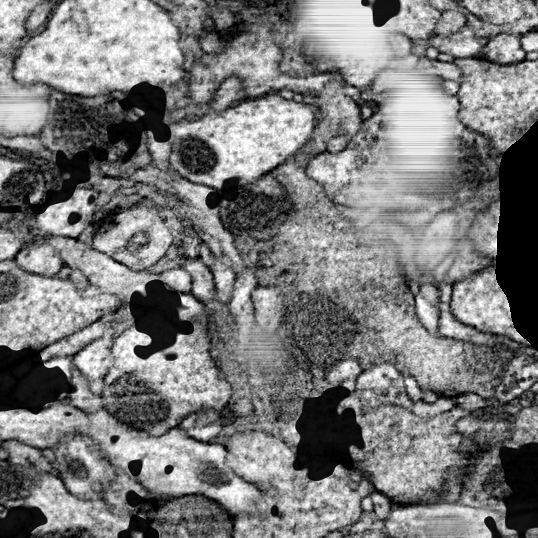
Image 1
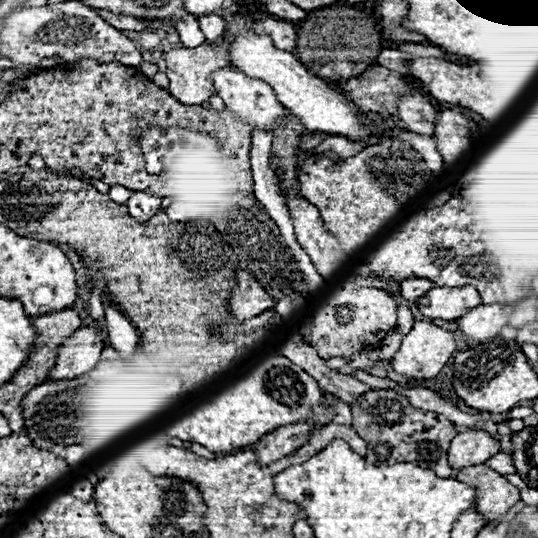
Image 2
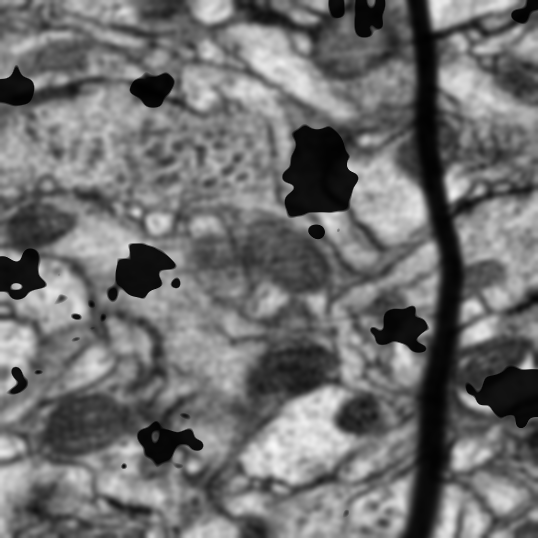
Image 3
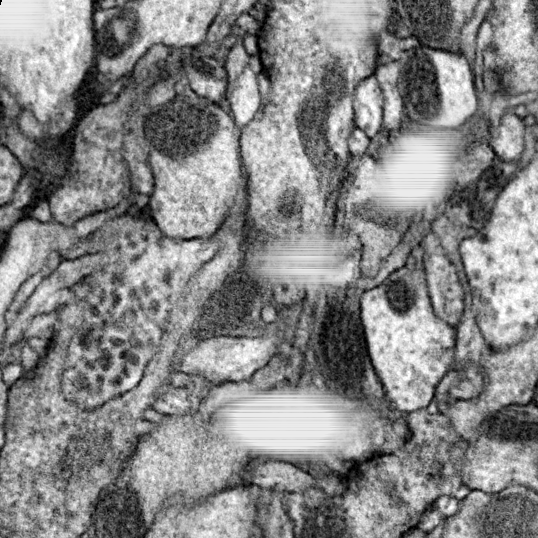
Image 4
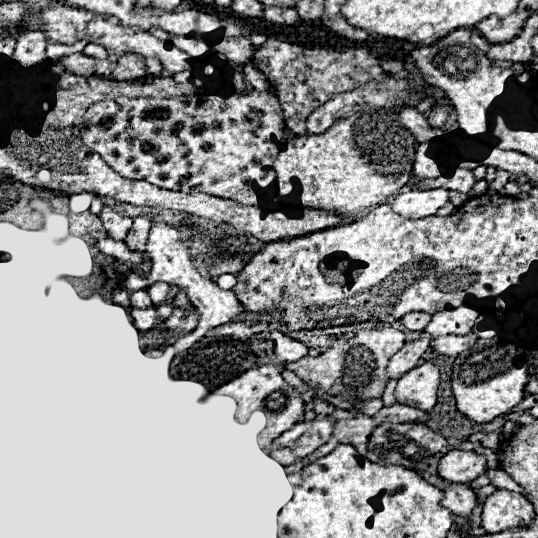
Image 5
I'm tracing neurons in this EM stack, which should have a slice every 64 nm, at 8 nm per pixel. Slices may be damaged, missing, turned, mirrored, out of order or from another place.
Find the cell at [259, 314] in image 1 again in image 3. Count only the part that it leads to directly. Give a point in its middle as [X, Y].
[269, 299]

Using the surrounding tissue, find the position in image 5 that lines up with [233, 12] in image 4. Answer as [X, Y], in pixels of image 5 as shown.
[505, 162]

